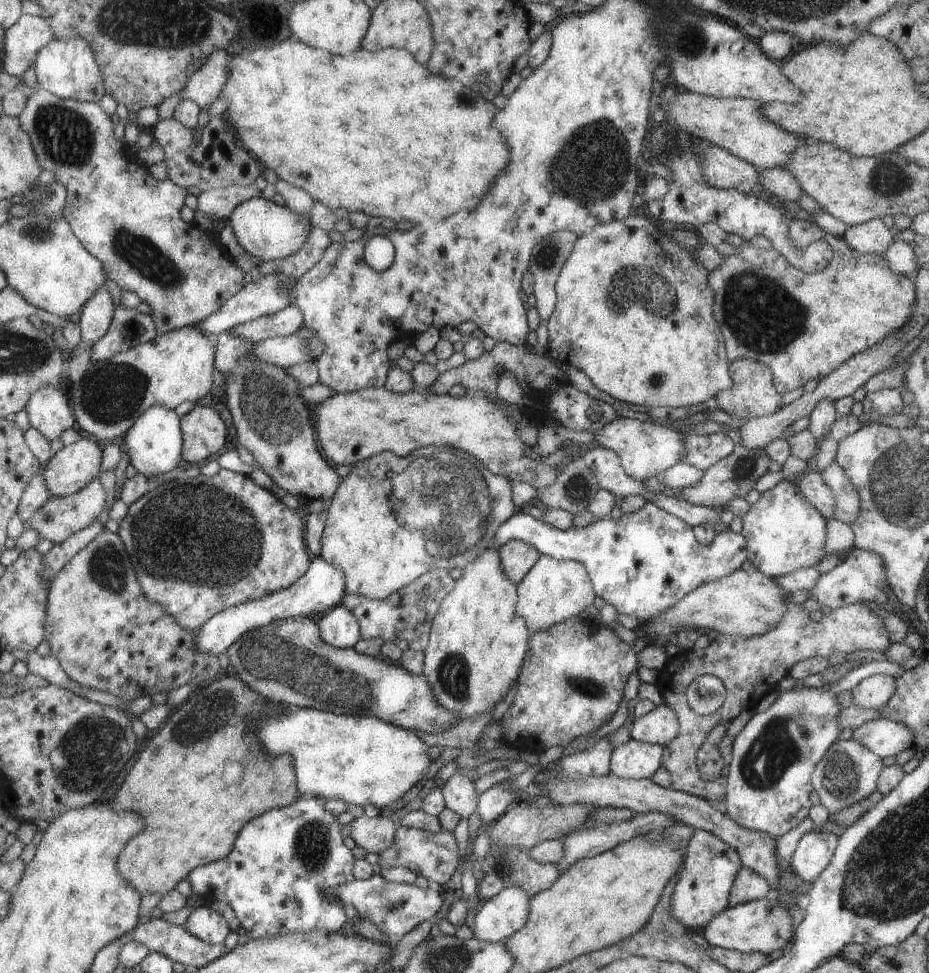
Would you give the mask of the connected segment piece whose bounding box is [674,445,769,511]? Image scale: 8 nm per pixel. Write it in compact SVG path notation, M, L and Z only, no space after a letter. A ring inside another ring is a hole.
M735 445L728 455L704 470L704 476L696 485L683 487L674 497L721 511L723 505L733 498L745 498L747 492L754 487L757 478L767 472L767 466L769 466L769 458L762 448L750 449L743 445Z

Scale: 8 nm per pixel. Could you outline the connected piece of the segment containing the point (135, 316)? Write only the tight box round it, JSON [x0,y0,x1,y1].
[92,306,156,362]

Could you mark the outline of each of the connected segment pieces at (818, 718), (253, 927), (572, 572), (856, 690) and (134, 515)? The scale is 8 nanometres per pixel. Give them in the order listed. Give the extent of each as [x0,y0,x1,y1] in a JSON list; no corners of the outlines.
[[723,687,842,840],[184,796,354,939],[515,555,593,633],[850,673,895,709],[119,469,310,632]]

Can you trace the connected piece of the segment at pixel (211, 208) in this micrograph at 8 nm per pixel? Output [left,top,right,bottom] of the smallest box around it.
[196,184,260,221]

